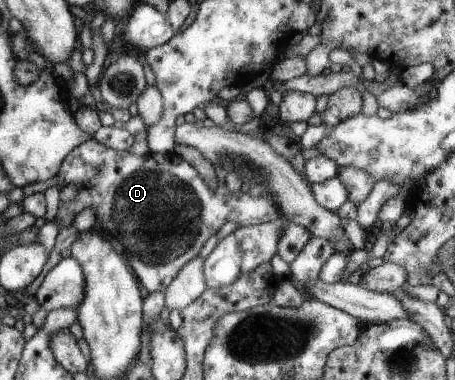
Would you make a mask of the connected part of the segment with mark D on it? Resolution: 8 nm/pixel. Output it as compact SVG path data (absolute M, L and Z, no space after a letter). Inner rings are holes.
M88 139L85 143L78 145L70 151L66 160L61 164L61 170L52 179L42 182L27 184L22 187L24 196L28 197L35 193L44 193L51 186L61 186L75 182L78 184L78 196L76 199L62 203L58 209L55 220L59 228L71 226L71 222L78 212L85 208L96 210L97 226L109 232L111 236L121 242L123 254L129 257L134 272L141 279L142 286L148 292L162 291L168 288L173 282L181 268L189 260L196 258L204 242L218 232L221 226L228 221L238 222L239 227L259 225L273 221L282 216L276 200L270 195L260 197L249 196L244 190L229 192L225 182L219 182L216 194L208 196L208 186L200 178L200 174L182 159L175 152L153 153L149 151L145 155L134 154L133 152L118 152L109 149L106 145L99 143L96 139Z

